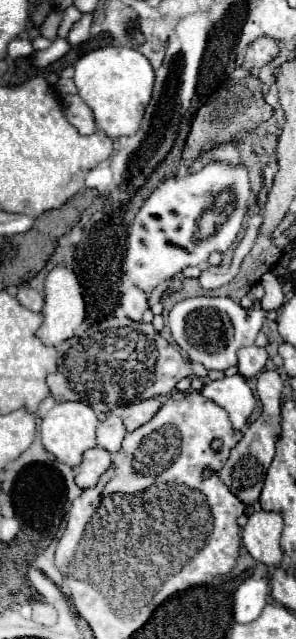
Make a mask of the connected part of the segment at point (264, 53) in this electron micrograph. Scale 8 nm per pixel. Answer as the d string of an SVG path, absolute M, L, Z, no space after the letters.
M261 36L261 38L257 38L251 46L247 46L245 60L243 60L241 68L245 68L245 70L261 68L261 66L265 66L267 62L271 62L271 60L277 56L277 52L279 52L279 48L277 48L275 40L269 38L269 36Z

